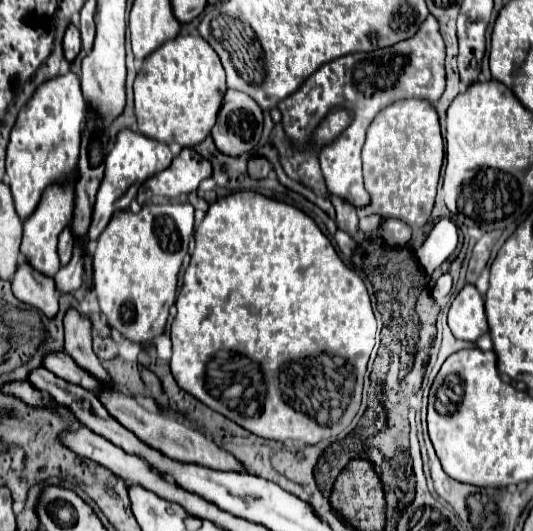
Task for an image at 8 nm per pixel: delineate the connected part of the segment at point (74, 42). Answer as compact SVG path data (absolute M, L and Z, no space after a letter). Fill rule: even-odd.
M69 24L67 32L65 32L65 40L63 40L63 50L65 50L65 58L71 62L79 50L81 50L81 38L79 38L79 28L75 24Z

